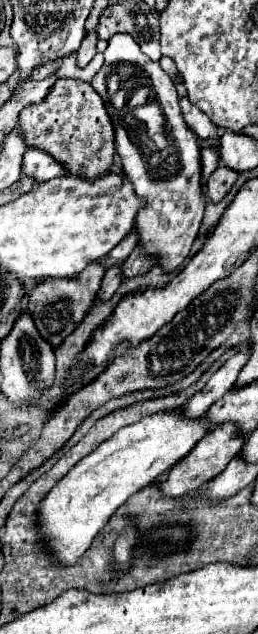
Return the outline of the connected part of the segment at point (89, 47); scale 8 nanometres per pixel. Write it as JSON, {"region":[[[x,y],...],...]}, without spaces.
{"region":[[[91,32],[91,34],[87,34],[83,38],[83,44],[77,50],[77,62],[79,62],[79,66],[89,64],[89,60],[95,56],[95,44],[97,44],[97,40],[99,40],[97,32]]]}

